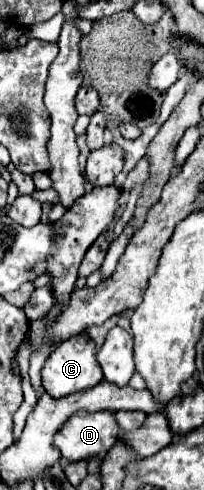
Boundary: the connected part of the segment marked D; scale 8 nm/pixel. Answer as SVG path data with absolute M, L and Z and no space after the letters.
M113 411L85 413L69 417L69 423L55 435L55 447L67 461L103 457L119 439L119 423Z

